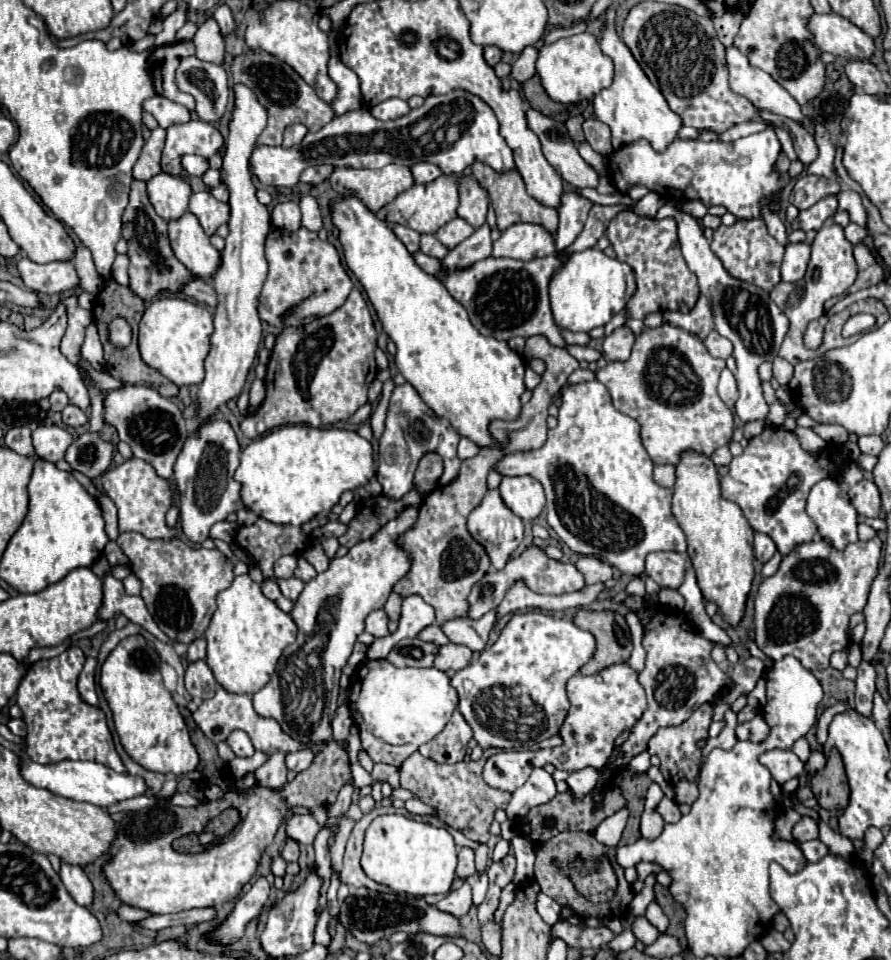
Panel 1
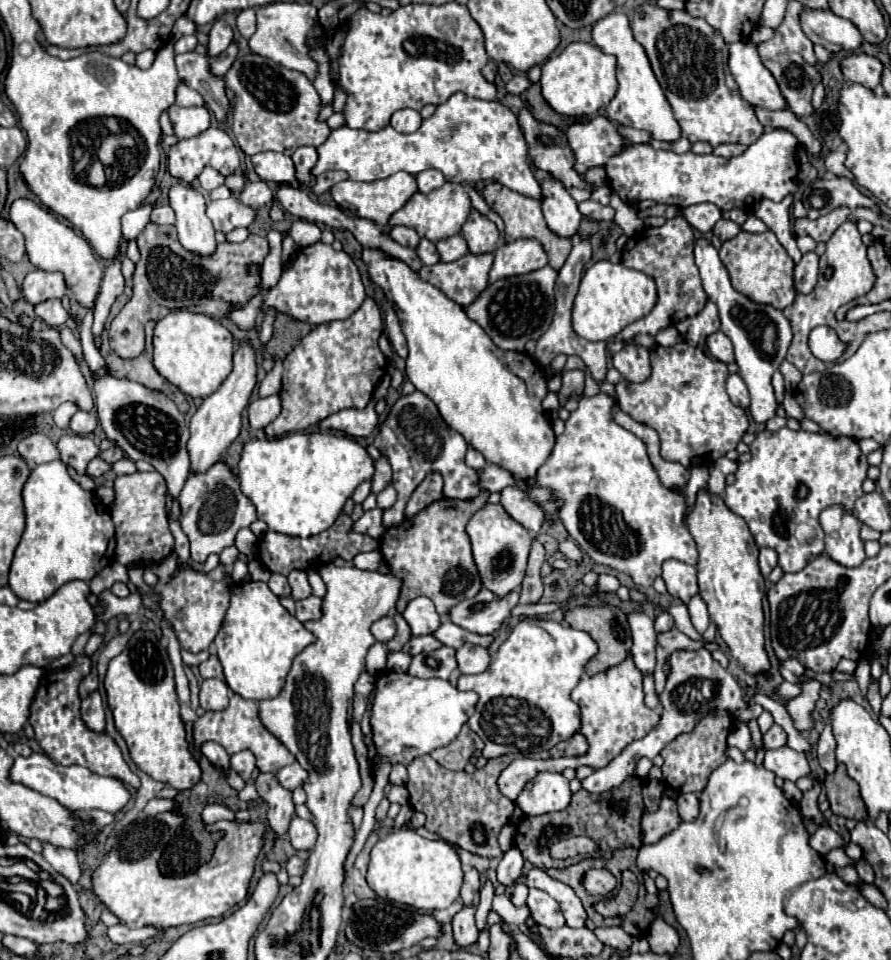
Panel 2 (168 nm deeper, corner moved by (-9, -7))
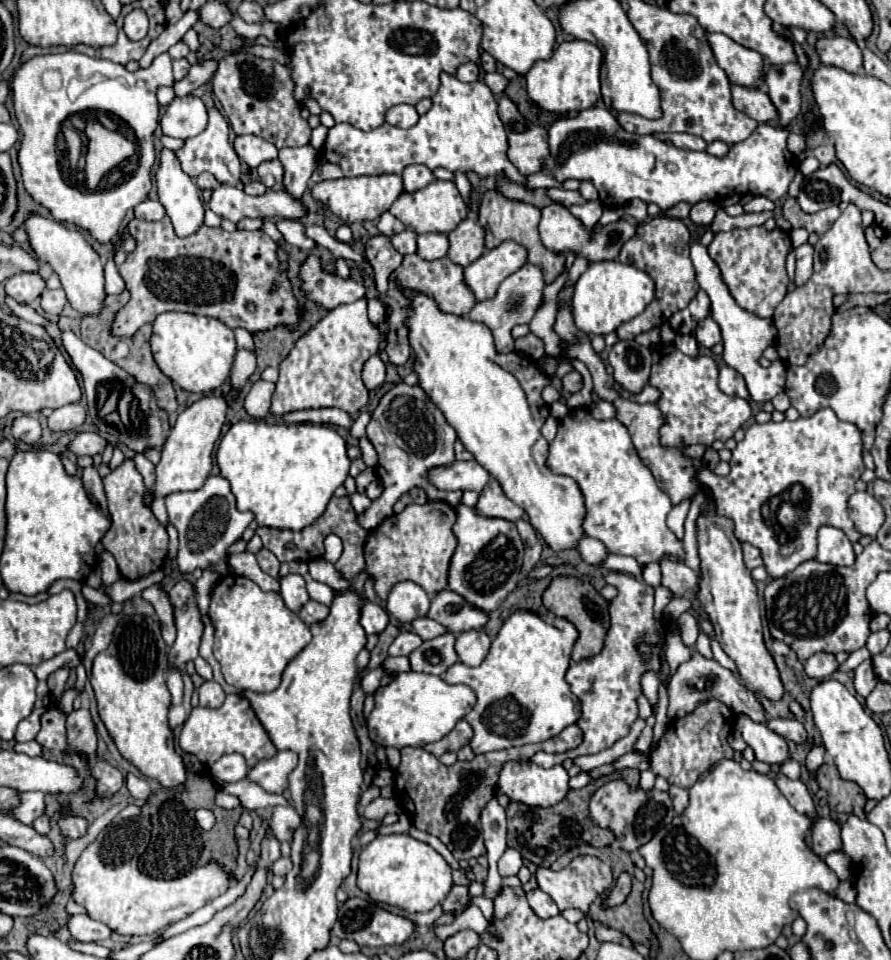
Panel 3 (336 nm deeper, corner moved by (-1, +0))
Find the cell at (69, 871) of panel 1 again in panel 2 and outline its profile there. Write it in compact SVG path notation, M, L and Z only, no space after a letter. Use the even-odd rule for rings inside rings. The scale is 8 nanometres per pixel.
M43 844L43 858L59 872L63 874L73 886L75 890L81 890L79 878L81 878L81 866L79 866L79 858L77 852L73 850L63 850L51 844Z

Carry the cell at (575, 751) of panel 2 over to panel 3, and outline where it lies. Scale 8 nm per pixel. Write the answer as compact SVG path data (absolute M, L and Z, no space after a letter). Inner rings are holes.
M569 725L557 737L551 737L543 743L475 755L475 759L457 761L451 767L443 765L435 755L427 753L425 749L405 747L401 749L401 765L395 769L395 799L399 801L403 811L411 817L417 829L439 837L457 861L461 859L469 861L471 857L485 855L479 815L481 809L487 805L487 801L495 795L501 765L507 763L509 759L529 759L537 751L565 753L569 749L575 749L581 741L583 741L581 729L577 725Z

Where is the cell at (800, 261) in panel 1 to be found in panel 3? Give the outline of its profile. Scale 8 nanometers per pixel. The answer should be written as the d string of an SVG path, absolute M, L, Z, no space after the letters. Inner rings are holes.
M809 243L795 249L797 257L797 269L795 269L795 285L801 287L807 283L807 279L813 273L813 247Z

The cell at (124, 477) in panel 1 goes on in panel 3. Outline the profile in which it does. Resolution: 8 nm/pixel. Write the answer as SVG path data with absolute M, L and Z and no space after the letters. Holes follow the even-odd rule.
M125 459L117 469L113 469L107 477L103 477L105 495L111 511L111 529L103 537L105 549L115 557L119 565L119 573L127 581L137 581L141 577L147 577L149 573L163 567L167 557L167 531L165 527L155 519L155 515L143 505L143 477L135 469L133 459Z

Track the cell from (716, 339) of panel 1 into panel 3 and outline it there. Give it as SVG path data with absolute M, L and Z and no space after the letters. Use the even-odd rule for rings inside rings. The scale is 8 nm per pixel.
M709 315L707 319L703 319L703 321L697 323L697 327L695 327L695 337L697 337L699 345L701 345L701 347L707 347L707 349L711 349L713 345L721 343L719 325L711 319L711 315Z

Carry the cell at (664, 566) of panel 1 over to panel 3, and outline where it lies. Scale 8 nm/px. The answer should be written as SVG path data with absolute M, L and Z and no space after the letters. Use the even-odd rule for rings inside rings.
M661 561L661 571L663 571L663 585L673 591L675 597L683 597L689 589L697 587L699 577L693 569L689 569L685 563L675 563L675 561Z

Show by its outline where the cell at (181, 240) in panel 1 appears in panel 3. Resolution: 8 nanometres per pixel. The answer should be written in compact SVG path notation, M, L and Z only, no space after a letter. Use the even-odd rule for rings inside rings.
M165 147L161 149L159 169L157 169L155 179L157 179L157 187L159 187L159 201L165 207L167 215L171 217L175 233L179 237L187 237L187 235L195 233L203 223L203 201L201 201L197 183L181 169L181 163L171 149L165 149Z

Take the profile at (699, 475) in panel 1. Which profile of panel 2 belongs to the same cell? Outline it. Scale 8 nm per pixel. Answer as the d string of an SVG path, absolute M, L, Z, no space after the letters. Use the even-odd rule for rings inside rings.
M707 488L699 490L685 522L697 542L699 594L709 608L711 620L719 626L719 634L727 642L731 656L737 658L749 674L765 672L769 668L769 658L763 646L765 618L761 602L767 588L757 562L759 546L755 544L747 522L731 512L721 496L711 494Z

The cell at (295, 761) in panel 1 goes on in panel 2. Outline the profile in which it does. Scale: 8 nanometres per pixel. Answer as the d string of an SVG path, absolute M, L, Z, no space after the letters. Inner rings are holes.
M293 762L293 764L285 766L285 768L281 768L281 770L277 772L277 778L279 778L279 782L281 782L285 788L295 790L295 788L301 786L303 780L307 778L307 770L303 770L303 768L299 766L299 762Z

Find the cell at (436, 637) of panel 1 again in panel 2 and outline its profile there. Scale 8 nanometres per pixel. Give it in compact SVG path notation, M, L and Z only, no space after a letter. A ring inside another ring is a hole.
M427 634L427 636L417 636L417 638L411 638L409 640L409 652L411 654L421 654L421 652L433 652L437 650L439 646L443 646L433 634Z

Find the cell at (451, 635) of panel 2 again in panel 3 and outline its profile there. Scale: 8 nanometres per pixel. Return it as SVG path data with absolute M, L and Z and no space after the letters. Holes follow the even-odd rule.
M429 617L413 619L411 623L401 625L401 629L411 631L411 633L419 635L421 639L435 639L435 637L439 637L439 635L443 635L443 633L447 631L443 625L439 625L437 621L433 621L433 619L429 619Z

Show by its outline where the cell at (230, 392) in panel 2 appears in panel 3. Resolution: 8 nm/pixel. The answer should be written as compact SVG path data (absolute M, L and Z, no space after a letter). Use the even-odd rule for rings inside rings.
M203 397L183 413L179 413L163 449L161 461L155 465L155 485L145 493L145 505L151 507L153 499L167 497L175 491L197 491L203 487L205 479L211 473L211 453L215 449L215 441L221 435L221 427L225 423L227 401L225 397Z

